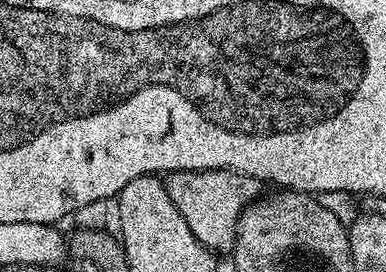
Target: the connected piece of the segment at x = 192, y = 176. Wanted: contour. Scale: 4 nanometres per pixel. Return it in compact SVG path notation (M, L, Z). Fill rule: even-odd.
M172 171L165 182L173 205L177 205L177 213L185 217L185 223L193 229L197 241L213 253L234 252L239 219L243 211L260 198L260 180L243 175L240 171Z

